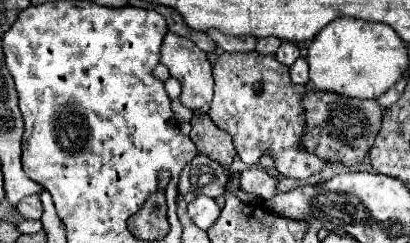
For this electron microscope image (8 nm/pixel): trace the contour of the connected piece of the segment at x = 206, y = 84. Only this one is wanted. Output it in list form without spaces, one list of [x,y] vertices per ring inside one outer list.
[[[167,32],[163,38],[163,44],[161,44],[161,64],[165,64],[171,72],[171,76],[181,82],[181,96],[179,96],[181,104],[191,108],[193,112],[205,114],[209,108],[209,102],[213,98],[213,68],[207,60],[207,54],[203,50],[199,50],[191,40]]]

